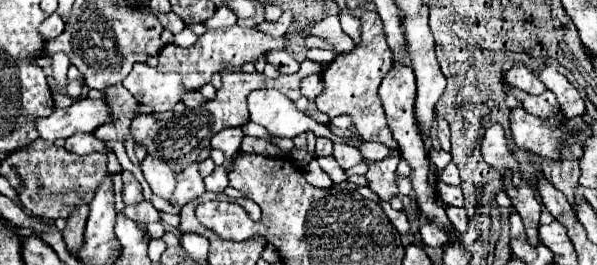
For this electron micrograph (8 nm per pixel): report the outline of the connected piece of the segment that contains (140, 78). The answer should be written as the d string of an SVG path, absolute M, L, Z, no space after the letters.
M137 62L131 74L123 80L123 86L141 102L151 106L155 112L173 110L177 102L187 94L179 74L159 72L147 62Z

